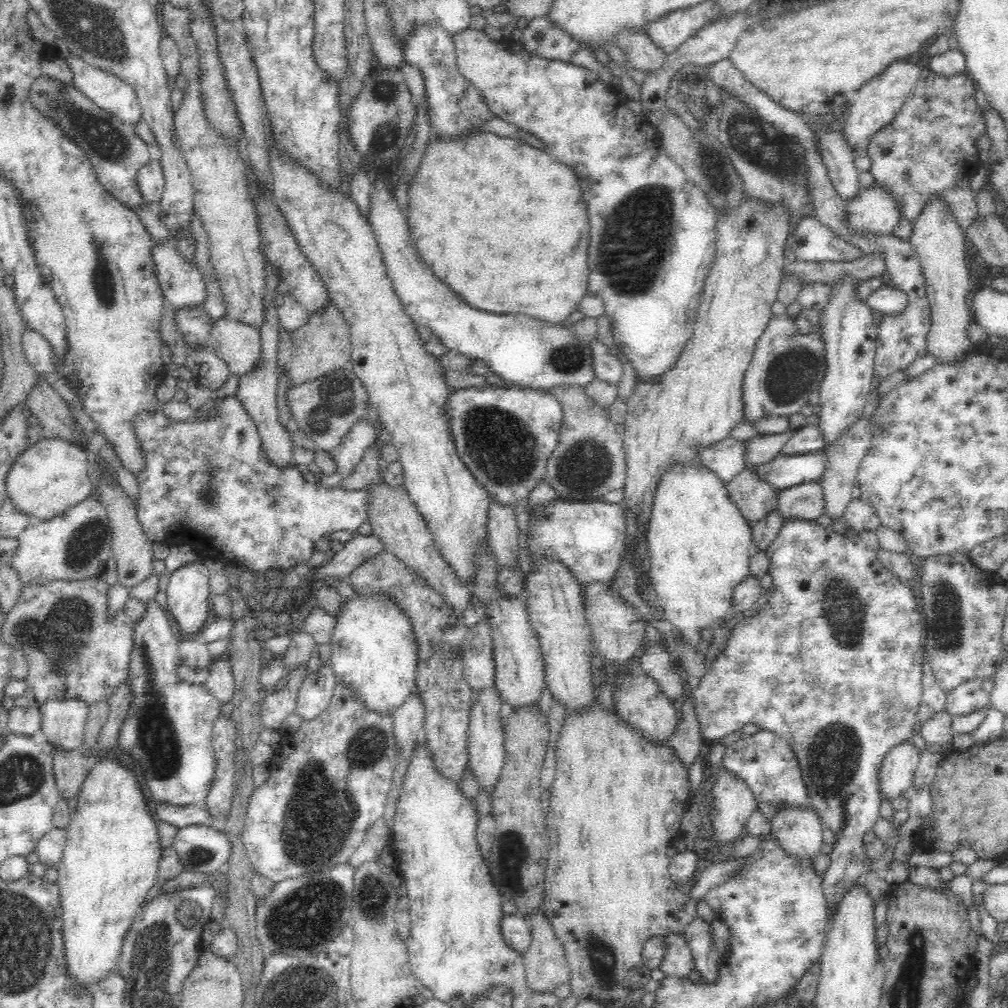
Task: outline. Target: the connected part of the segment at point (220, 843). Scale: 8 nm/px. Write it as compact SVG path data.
M216 824L178 829L172 846L184 868L208 876L224 872L231 860L231 842Z

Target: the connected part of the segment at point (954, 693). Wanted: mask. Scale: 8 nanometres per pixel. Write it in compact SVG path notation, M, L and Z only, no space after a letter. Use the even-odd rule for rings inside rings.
M976 675L962 681L947 692L946 712L951 716L962 716L987 710L992 705L994 684L995 677L992 675Z

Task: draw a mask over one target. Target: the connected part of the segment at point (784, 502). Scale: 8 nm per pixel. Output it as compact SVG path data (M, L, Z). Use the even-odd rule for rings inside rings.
M806 482L796 487L779 489L778 507L783 519L800 517L800 519L816 520L827 510L822 484Z

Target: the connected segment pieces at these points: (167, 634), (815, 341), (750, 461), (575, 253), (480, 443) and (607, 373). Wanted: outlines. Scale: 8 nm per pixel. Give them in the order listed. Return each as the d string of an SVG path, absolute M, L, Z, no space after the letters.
M152 600L152 602L148 602L148 604L146 604L146 618L144 618L144 620L140 620L140 622L134 626L134 648L132 648L132 654L130 656L130 666L128 668L127 677L130 679L130 683L132 683L132 687L134 687L134 700L132 700L128 715L126 716L122 727L119 729L117 749L126 755L130 755L130 758L141 766L144 779L146 780L146 784L150 790L149 792L153 795L154 800L157 800L158 803L186 806L204 804L206 797L208 797L208 794L210 793L216 769L215 749L213 748L211 738L212 728L214 726L214 720L220 716L223 705L220 703L218 698L212 696L210 692L206 692L206 688L204 688L203 685L186 683L183 682L181 678L178 678L178 675L176 674L176 667L180 664L180 660L178 658L178 644L179 641L172 633L164 608L154 600Z
M775 315L757 343L755 356L748 371L744 372L743 421L751 422L768 413L790 416L800 413L810 395L820 391L826 370L826 354L821 334L805 335L796 327L796 315Z
M791 432L782 434L759 434L748 440L742 440L743 457L747 466L766 464L780 455L783 444L790 438Z
M473 128L467 133L457 135L433 135L424 150L424 156L420 158L418 170L414 172L414 178L407 187L407 196L407 226L418 253L429 270L472 308L503 315L522 313L558 325L566 321L568 316L577 310L578 302L586 296L588 284L586 248L588 244L584 240L588 240L590 230L585 205L586 198L582 197L579 181L572 167L554 160L546 149L540 150L530 144L524 146L524 142L521 139L518 140L516 135L498 136L489 129Z
M486 386L482 390L477 388L466 388L462 390L461 388L454 389L452 396L450 396L450 404L448 404L448 413L450 413L450 427L452 427L452 433L454 433L454 441L456 441L456 449L458 449L458 455L460 459L468 465L468 469L474 473L474 477L488 489L490 493L490 498L494 497L495 500L499 500L501 504L505 506L515 506L519 501L524 500L530 494L530 492L540 484L545 479L546 462L550 453L554 450L557 445L559 426L561 425L563 414L561 411L560 403L554 398L552 393L548 393L546 390L542 389L532 389L530 387L516 387L516 386Z
M596 333L596 338L592 338L587 345L592 354L592 371L595 377L618 384L623 374L624 359L618 359L610 353L610 347L600 340Z

